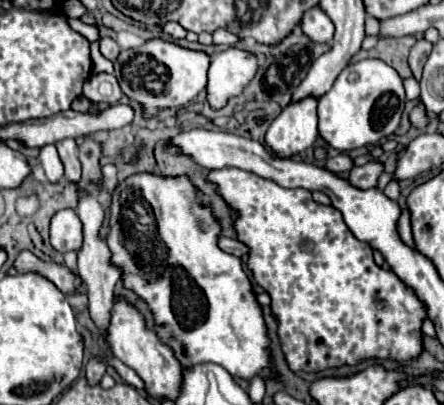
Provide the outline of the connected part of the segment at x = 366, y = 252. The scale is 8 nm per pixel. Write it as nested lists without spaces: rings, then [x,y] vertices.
[[[213,169],[207,173],[207,181],[217,185],[223,201],[237,213],[233,229],[237,231],[237,239],[249,247],[247,267],[251,279],[271,297],[271,315],[279,323],[277,335],[291,371],[319,373],[329,367],[357,365],[371,357],[409,361],[421,353],[421,323],[427,317],[425,305],[393,271],[385,271],[373,263],[371,247],[349,231],[335,207],[315,203],[307,189],[285,189],[243,169]]]

